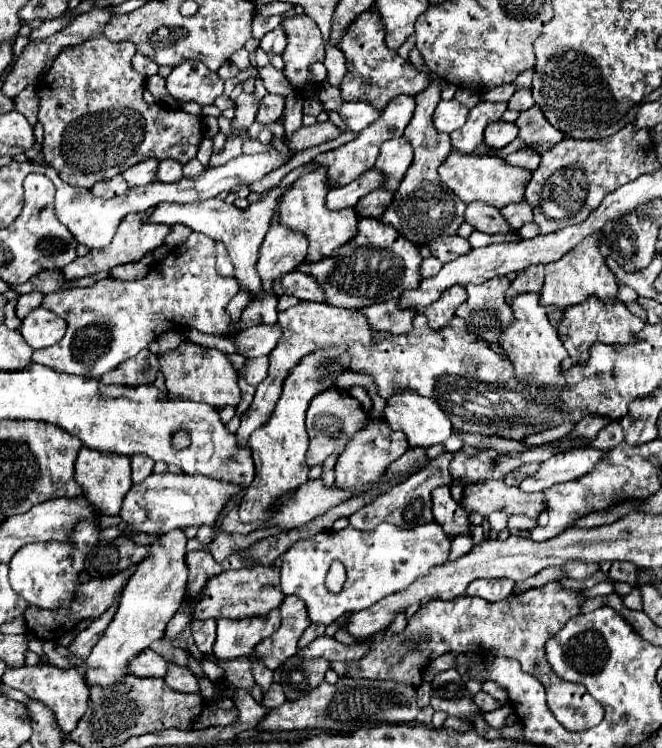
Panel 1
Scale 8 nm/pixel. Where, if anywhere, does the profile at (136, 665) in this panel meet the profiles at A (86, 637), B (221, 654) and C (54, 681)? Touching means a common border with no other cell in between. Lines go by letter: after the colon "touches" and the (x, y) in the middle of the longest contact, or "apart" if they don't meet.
A: apart
B: apart
C: apart

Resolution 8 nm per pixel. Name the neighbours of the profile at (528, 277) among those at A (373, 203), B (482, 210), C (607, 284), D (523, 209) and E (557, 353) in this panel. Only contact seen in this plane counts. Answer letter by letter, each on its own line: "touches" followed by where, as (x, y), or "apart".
A: apart
B: apart
C: touches (543, 280)
D: apart
E: touches (525, 293)

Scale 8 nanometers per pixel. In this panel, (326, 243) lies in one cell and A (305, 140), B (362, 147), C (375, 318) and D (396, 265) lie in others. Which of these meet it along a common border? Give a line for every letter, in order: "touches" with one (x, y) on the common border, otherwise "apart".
A: apart
B: touches (325, 180)
C: apart
D: touches (339, 248)

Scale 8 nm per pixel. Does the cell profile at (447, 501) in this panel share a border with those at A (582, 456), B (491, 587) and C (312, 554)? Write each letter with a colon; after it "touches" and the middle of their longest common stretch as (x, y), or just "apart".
A: apart
B: apart
C: touches (442, 529)

